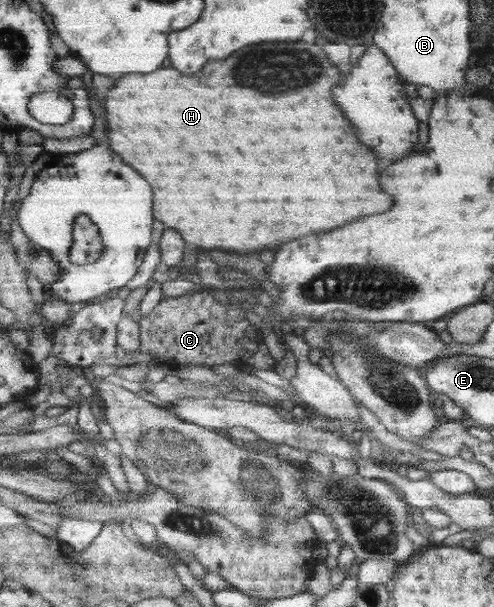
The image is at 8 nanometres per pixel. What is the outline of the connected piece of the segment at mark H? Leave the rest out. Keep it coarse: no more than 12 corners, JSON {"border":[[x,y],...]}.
{"border":[[320,47],[124,75],[112,147],[188,243],[384,213]]}

